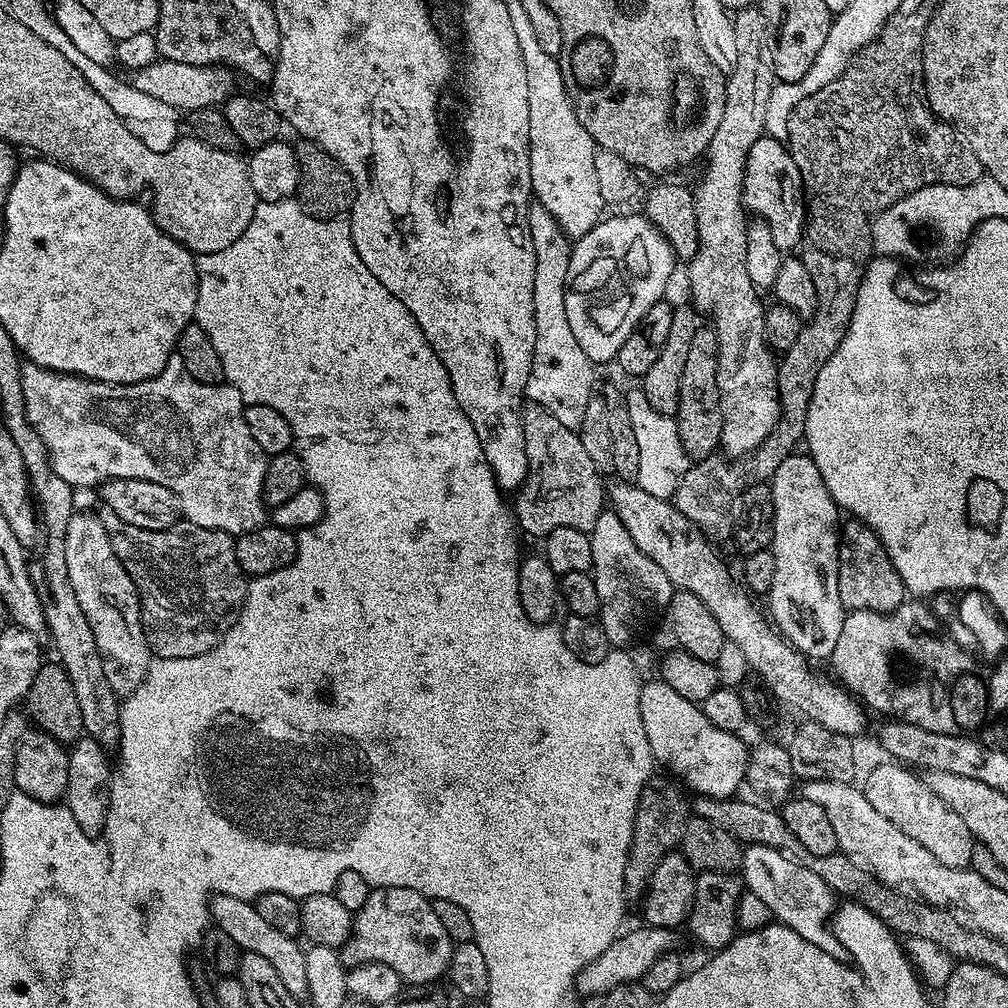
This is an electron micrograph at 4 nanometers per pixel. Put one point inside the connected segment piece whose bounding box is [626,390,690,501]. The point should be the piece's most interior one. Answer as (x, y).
(662, 460)

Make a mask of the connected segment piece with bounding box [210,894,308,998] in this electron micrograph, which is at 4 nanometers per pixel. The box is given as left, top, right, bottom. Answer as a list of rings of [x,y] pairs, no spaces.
[[[216,894],[210,900],[210,916],[215,927],[225,931],[240,950],[262,954],[262,958],[266,958],[266,962],[270,962],[270,966],[274,966],[278,978],[282,978],[282,986],[286,986],[286,990],[291,996],[307,997],[305,949],[299,948],[293,937],[282,934],[282,930],[274,930],[274,926],[270,926],[270,922],[264,921],[262,914],[258,914],[255,903]]]

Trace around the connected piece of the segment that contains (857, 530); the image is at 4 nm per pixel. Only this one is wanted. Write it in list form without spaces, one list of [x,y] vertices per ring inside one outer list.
[[[848,518],[843,521],[839,533],[840,565],[838,566],[838,594],[842,606],[848,612],[892,612],[905,603],[906,589],[898,570],[890,562],[882,542],[860,520]]]

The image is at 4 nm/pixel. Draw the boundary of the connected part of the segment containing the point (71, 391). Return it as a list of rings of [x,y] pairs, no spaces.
[[[179,358],[168,361],[168,365],[152,380],[143,380],[137,384],[103,384],[101,380],[86,380],[83,376],[69,376],[66,372],[51,372],[49,368],[40,368],[31,362],[25,363],[20,369],[22,374],[22,398],[26,402],[26,418],[30,426],[42,440],[42,446],[48,451],[48,461],[52,463],[54,474],[62,478],[62,482],[71,484],[73,489],[92,488],[114,478],[138,478],[146,482],[158,482],[158,486],[166,486],[176,496],[180,503],[183,519],[190,524],[197,524],[203,528],[213,528],[219,532],[229,532],[234,538],[244,536],[256,528],[263,528],[266,524],[266,505],[264,502],[264,479],[268,469],[269,457],[265,456],[262,446],[254,442],[246,426],[244,417],[245,403],[242,394],[234,385],[227,382],[206,385],[195,381],[187,373],[183,362]]]

